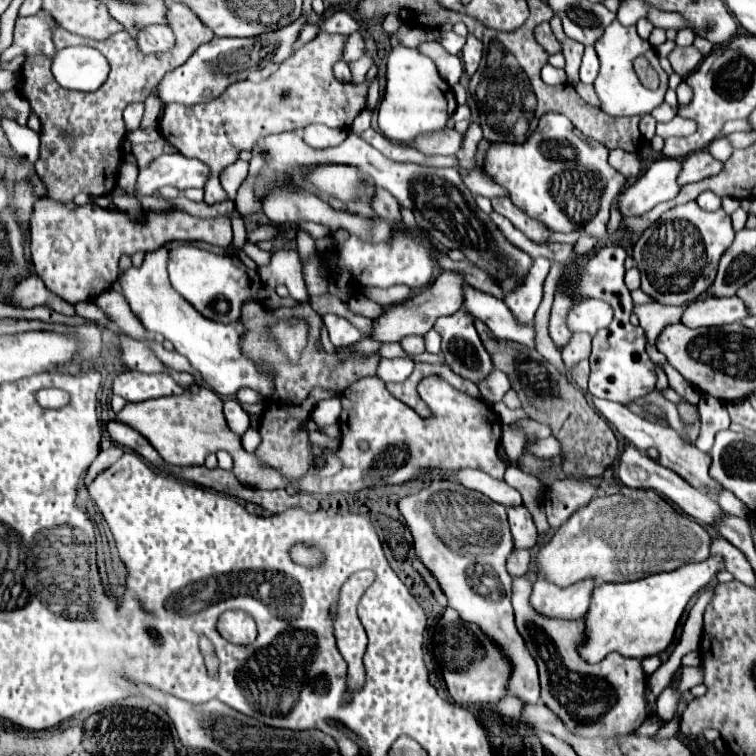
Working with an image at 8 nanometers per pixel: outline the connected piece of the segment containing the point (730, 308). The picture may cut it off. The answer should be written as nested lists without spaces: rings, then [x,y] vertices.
[[[736,295],[732,297],[710,297],[690,307],[682,315],[682,323],[688,327],[720,327],[728,323],[738,323],[748,317],[748,307]]]

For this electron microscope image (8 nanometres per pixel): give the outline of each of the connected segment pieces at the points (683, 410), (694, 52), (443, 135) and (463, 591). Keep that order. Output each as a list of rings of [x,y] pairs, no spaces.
[[[682,399],[680,403],[678,403],[678,413],[680,413],[680,419],[682,419],[682,423],[686,425],[686,427],[690,427],[690,425],[696,425],[700,419],[698,419],[698,409],[696,409],[696,405],[690,405],[686,399]]]
[[[674,47],[674,51],[668,55],[674,71],[680,75],[680,77],[686,77],[690,75],[698,63],[702,61],[702,53],[696,49],[696,47]]]
[[[442,129],[430,135],[422,135],[414,141],[414,147],[420,149],[424,155],[456,155],[462,147],[464,133],[456,129]]]
[[[434,481],[430,487],[402,497],[398,507],[414,535],[414,551],[438,579],[448,597],[448,607],[456,609],[464,621],[480,625],[490,639],[496,639],[514,665],[508,691],[524,703],[536,703],[540,699],[538,667],[516,631],[510,605],[512,577],[506,571],[506,559],[514,543],[506,509],[486,495],[452,481]]]

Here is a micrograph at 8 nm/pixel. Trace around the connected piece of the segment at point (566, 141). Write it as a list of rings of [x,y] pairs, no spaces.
[[[548,113],[540,119],[526,143],[496,143],[486,157],[486,173],[508,189],[512,203],[524,209],[532,219],[558,233],[580,231],[600,243],[608,241],[610,205],[626,177],[608,165],[608,149],[596,141],[588,141],[574,129],[568,117]]]

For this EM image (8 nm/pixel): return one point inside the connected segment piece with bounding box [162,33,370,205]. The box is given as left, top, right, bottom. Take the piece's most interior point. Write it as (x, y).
(303, 91)

